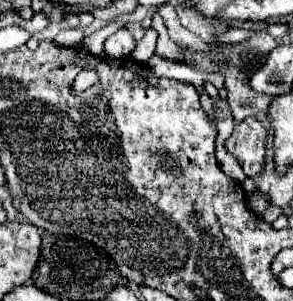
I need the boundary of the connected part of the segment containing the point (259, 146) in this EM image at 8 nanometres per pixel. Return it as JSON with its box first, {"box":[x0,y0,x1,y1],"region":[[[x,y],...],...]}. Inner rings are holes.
{"box":[226,118,266,176],"region":[[[246,118],[244,122],[240,122],[234,128],[234,134],[226,140],[228,152],[236,156],[246,176],[254,176],[262,170],[264,166],[262,158],[266,152],[264,140],[266,140],[266,128],[254,118]]]}

